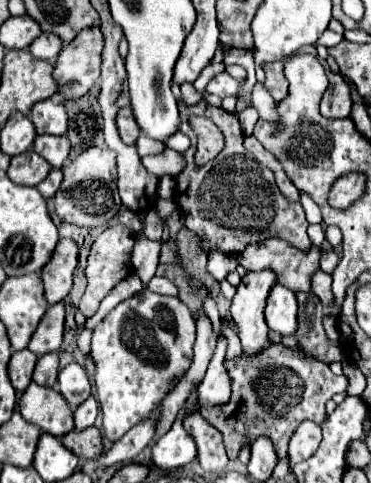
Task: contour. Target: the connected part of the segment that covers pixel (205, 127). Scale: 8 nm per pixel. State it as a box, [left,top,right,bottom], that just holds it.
[190,116,224,166]

